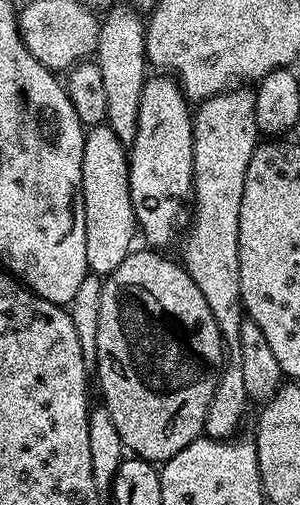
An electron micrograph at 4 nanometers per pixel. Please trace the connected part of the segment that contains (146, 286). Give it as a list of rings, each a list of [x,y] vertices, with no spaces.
[[[138,250],[130,251],[127,258],[123,258],[123,262],[119,262],[119,266],[115,266],[115,270],[109,273],[108,276],[104,277],[101,286],[101,305],[99,306],[99,318],[98,318],[98,366],[95,375],[95,380],[101,383],[101,392],[105,395],[105,400],[103,400],[103,406],[111,414],[111,422],[115,422],[115,430],[119,430],[119,438],[123,441],[126,449],[134,457],[148,460],[150,462],[164,462],[171,459],[175,454],[179,454],[179,450],[183,450],[183,446],[187,446],[191,441],[198,439],[205,431],[205,419],[207,418],[207,410],[211,406],[211,398],[215,394],[217,389],[217,380],[221,377],[221,370],[225,367],[227,363],[227,349],[224,340],[221,339],[221,331],[219,326],[215,322],[215,314],[211,314],[211,306],[207,306],[207,298],[203,298],[203,290],[199,290],[199,286],[195,286],[195,282],[189,273],[185,271],[184,267],[180,263],[177,264],[173,260],[168,260],[165,254],[162,254],[157,250],[144,250],[145,252],[137,252]]]

